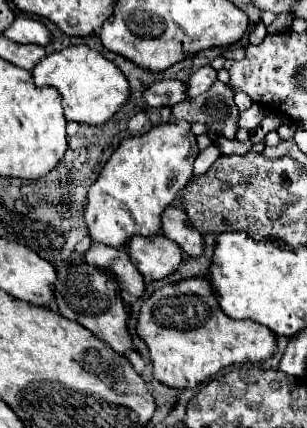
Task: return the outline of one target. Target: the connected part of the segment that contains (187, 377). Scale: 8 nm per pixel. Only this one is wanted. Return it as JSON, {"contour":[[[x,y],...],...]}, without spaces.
{"contour":[[[186,278],[152,292],[140,306],[136,332],[150,350],[152,376],[178,390],[194,388],[226,366],[266,360],[276,350],[276,336],[266,326],[228,318],[220,310],[206,278]]]}

